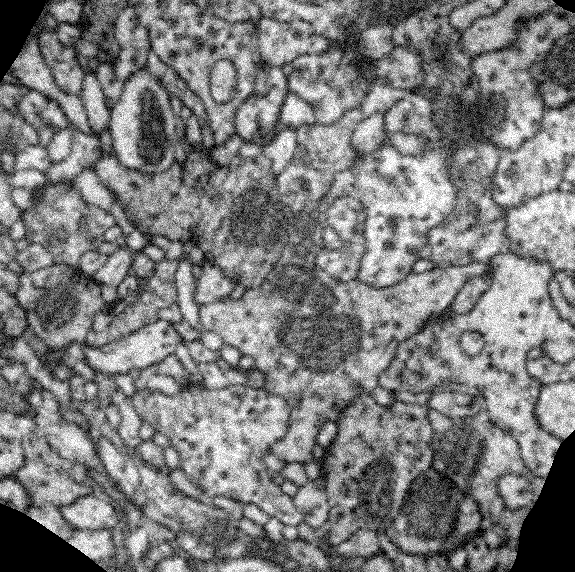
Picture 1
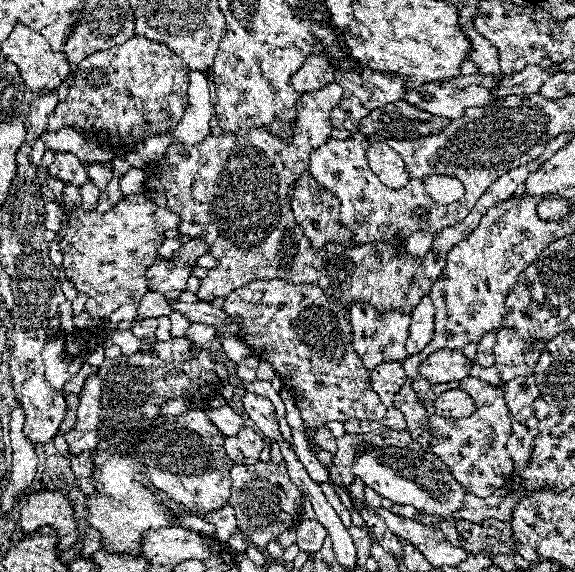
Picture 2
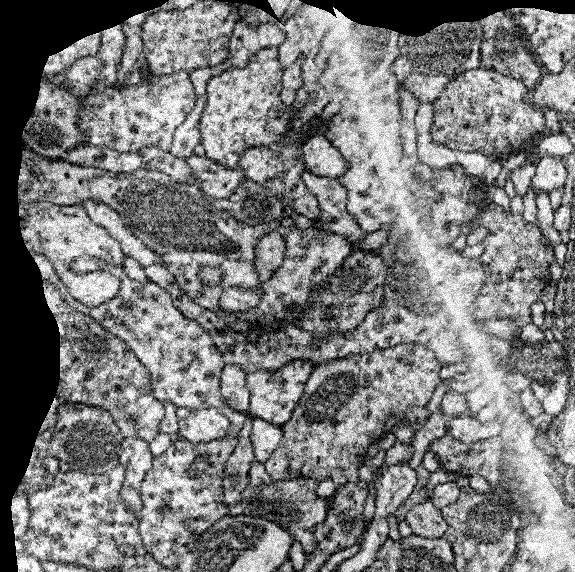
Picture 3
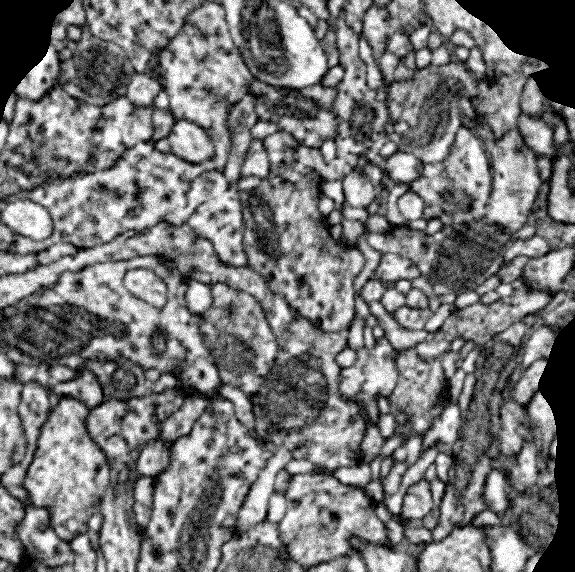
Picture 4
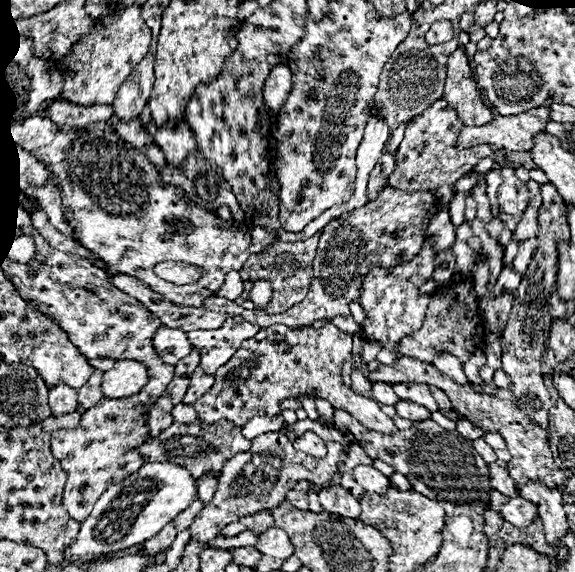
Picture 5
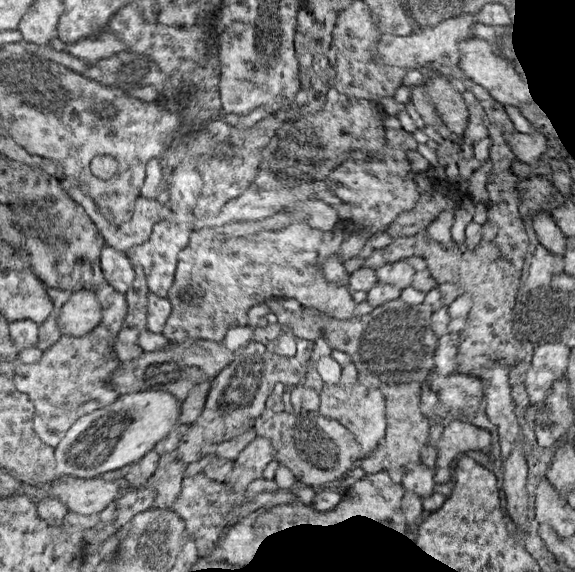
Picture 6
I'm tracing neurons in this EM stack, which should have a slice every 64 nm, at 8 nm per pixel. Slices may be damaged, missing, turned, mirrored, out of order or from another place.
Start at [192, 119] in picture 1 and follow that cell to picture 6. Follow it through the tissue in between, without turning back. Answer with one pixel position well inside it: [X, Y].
[149, 342]

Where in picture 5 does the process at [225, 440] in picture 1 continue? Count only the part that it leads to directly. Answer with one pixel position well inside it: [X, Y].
[454, 326]

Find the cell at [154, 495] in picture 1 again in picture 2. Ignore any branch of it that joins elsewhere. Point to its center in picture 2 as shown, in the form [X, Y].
[21, 250]

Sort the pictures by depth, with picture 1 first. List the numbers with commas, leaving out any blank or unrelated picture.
1, 2, 3, 4, 5, 6

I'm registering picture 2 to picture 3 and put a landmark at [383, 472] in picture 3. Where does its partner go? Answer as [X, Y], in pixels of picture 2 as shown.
[276, 405]

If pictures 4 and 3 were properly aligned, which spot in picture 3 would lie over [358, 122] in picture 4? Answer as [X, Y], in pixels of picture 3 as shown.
[344, 521]

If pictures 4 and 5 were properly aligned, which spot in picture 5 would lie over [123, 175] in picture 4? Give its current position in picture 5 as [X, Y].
[84, 324]

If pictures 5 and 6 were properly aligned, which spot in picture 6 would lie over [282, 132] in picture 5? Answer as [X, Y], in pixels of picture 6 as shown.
[225, 21]

